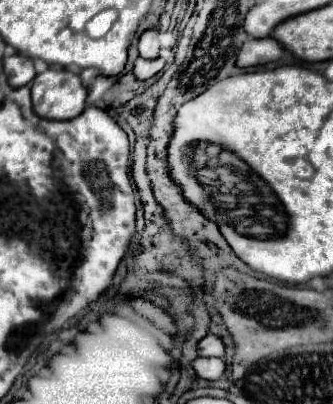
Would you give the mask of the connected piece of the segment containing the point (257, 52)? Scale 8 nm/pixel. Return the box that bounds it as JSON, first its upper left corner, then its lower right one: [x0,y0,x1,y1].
[238,39,284,67]

